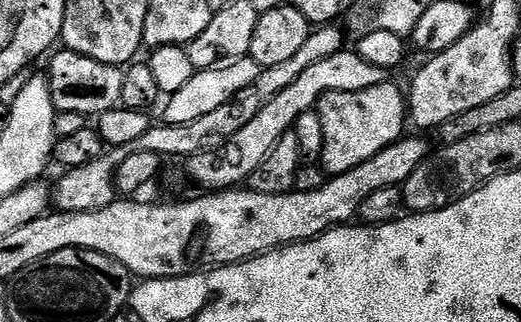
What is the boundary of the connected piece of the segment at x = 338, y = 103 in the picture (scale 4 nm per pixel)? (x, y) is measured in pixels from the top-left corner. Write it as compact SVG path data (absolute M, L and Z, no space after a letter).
M392 81L363 92L327 92L315 107L323 126L323 148L319 165L326 175L349 172L387 148L406 133L407 98Z

